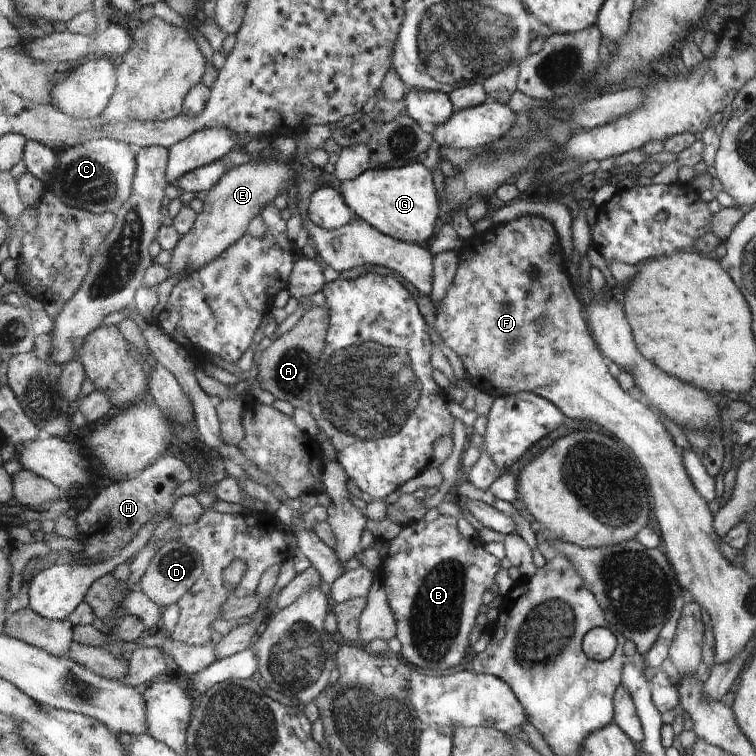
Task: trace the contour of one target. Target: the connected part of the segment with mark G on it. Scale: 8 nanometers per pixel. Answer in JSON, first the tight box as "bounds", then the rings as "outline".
{"bounds":[340,162,438,243],"outline":[[[419,162],[408,165],[367,169],[353,180],[342,181],[340,192],[354,214],[385,236],[406,243],[428,240],[438,220],[438,196],[434,192],[431,170]]]}

